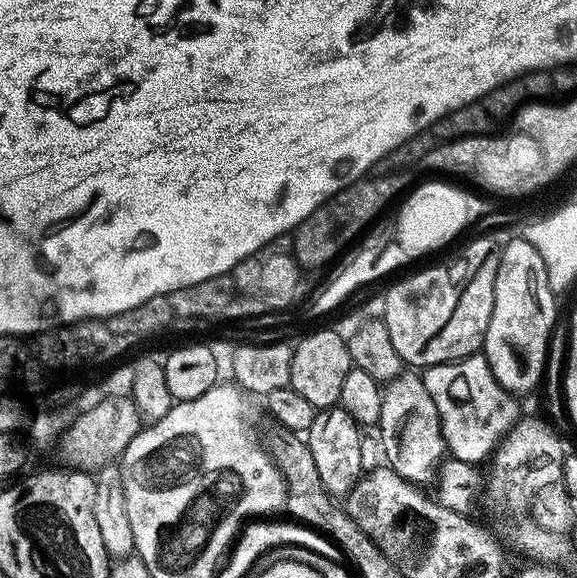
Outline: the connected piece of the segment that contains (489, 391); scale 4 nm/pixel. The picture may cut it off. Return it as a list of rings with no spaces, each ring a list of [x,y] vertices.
[[[482,354],[467,356],[465,360],[451,360],[448,364],[436,364],[432,368],[423,369],[422,375],[426,390],[430,390],[430,398],[434,398],[434,406],[438,406],[440,429],[447,451],[455,459],[473,466],[479,465],[479,460],[487,461],[496,451],[496,445],[521,415],[520,408],[516,405],[517,397],[506,391],[494,378],[488,360]]]

